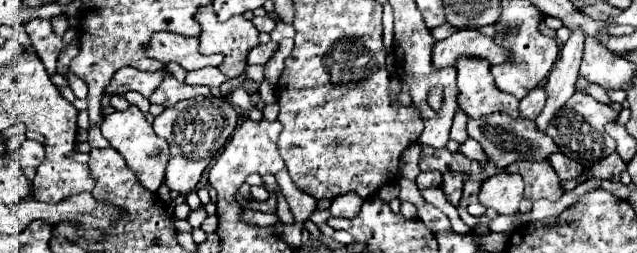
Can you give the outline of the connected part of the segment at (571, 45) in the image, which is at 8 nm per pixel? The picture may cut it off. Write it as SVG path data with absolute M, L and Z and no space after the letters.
M580 29L572 31L572 37L562 45L560 49L560 57L556 61L556 65L552 67L552 73L548 75L548 83L546 83L546 107L540 113L540 117L536 119L536 125L546 131L550 119L554 117L554 113L574 95L576 87L576 79L578 79L578 69L580 69L580 61L582 61L582 49L584 49L584 33L580 33Z

